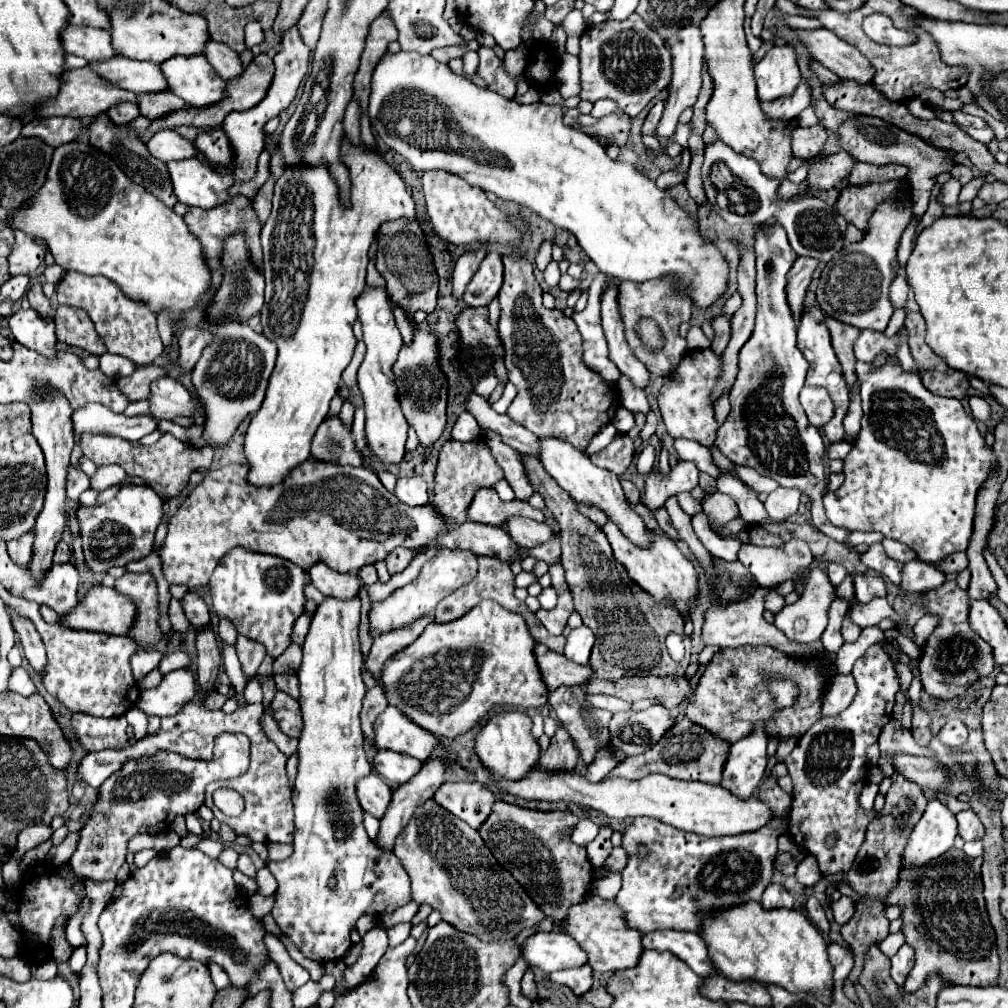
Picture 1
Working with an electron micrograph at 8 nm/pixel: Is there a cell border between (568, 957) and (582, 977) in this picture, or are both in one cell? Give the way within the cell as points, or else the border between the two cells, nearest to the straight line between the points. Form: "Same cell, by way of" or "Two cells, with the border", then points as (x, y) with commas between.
Two cells, with the border (549, 974), (558, 971), (568, 970), (571, 968), (578, 968), (588, 964)

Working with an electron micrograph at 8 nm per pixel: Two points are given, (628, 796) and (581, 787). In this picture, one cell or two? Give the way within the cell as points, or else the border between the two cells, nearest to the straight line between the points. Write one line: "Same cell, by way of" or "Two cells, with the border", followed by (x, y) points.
Same cell, by way of (605, 791)

